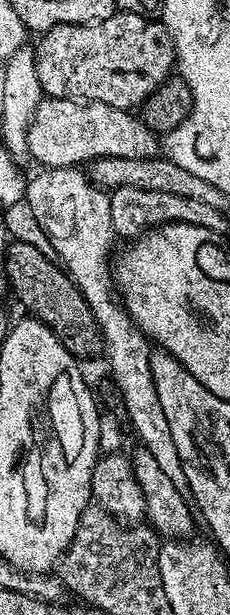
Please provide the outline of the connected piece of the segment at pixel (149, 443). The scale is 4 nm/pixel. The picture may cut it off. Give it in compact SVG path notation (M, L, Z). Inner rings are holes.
M74 167L47 168L38 172L40 174L34 176L26 187L28 211L36 218L37 225L44 230L49 245L56 250L55 258L62 264L67 275L72 278L74 285L78 285L82 297L86 297L86 305L90 305L90 313L94 313L94 321L98 321L98 329L104 338L102 355L103 358L108 358L108 371L116 382L116 391L120 394L121 401L124 402L123 414L126 419L128 414L127 422L130 427L132 422L137 437L144 442L141 443L143 450L154 453L154 459L166 472L166 477L170 477L170 481L174 481L176 488L184 492L186 502L190 505L195 504L194 493L188 490L186 473L182 473L182 461L178 461L178 448L174 445L174 436L170 434L170 425L166 421L165 414L162 413L162 404L158 401L158 389L154 385L154 377L150 369L150 357L153 352L150 340L129 318L128 312L118 302L118 295L114 290L114 271L110 266L110 256L113 254L112 239L114 240L110 221L110 194L105 188L95 185L93 180L82 172L81 168Z

